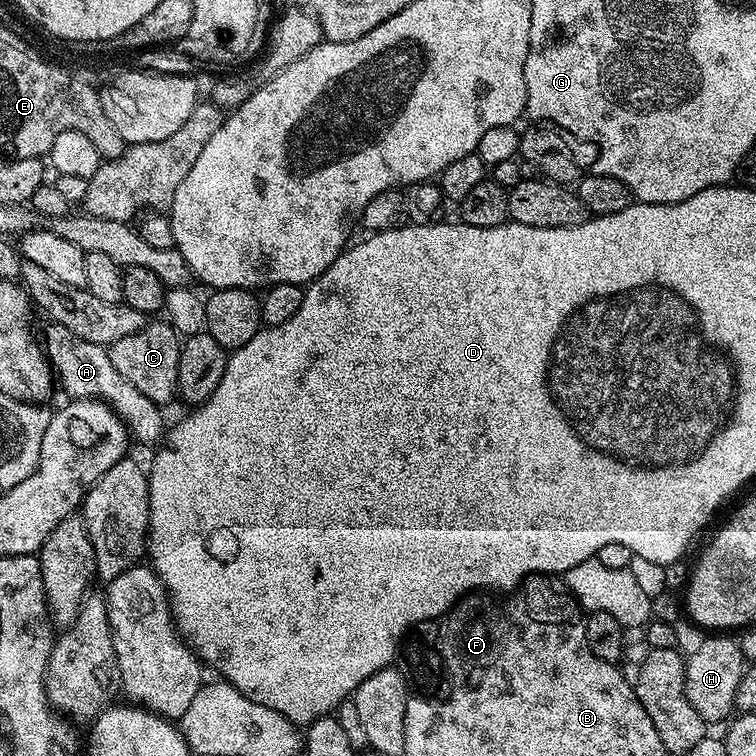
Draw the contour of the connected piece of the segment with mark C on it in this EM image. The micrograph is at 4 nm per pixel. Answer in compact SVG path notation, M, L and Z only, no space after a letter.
M167 322L161 324L145 323L141 332L130 334L126 338L118 338L118 342L107 345L110 362L114 362L114 370L134 386L134 390L142 390L150 402L167 406L178 396L178 360L180 358L181 337Z

